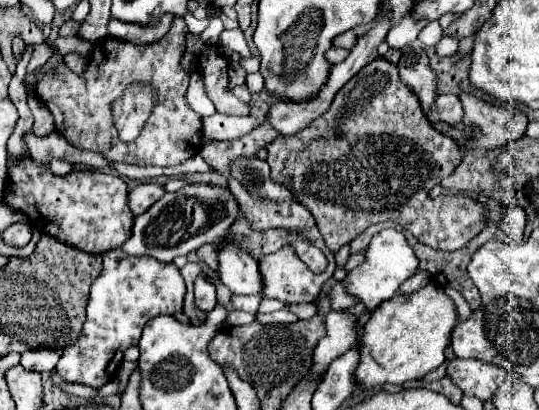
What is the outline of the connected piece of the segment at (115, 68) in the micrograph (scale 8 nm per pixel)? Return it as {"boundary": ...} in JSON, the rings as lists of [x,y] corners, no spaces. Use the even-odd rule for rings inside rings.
{"boundary":[[[176,17],[172,29],[152,45],[134,45],[122,39],[106,37],[92,49],[92,57],[84,75],[72,73],[62,61],[60,53],[54,53],[44,65],[44,75],[38,83],[38,97],[54,115],[56,131],[74,147],[102,153],[110,161],[122,161],[130,165],[156,165],[174,167],[202,149],[202,115],[192,111],[186,101],[190,75],[180,67],[186,49],[188,25],[182,17]],[[52,69],[58,73],[52,75]],[[132,83],[148,83],[160,93],[156,107],[144,123],[144,129],[136,141],[124,143],[112,121],[112,103],[120,99],[124,89]]]}

